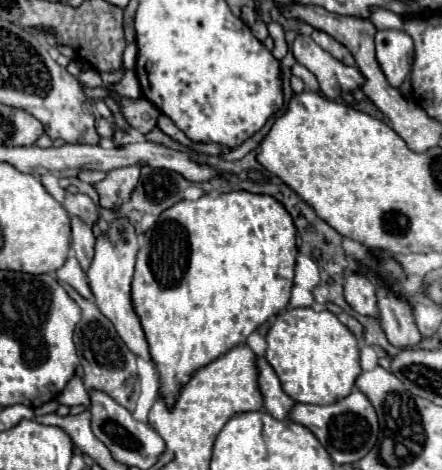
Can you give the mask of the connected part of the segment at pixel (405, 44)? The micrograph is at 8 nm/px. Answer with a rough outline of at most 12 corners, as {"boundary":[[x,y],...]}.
{"boundary":[[378,30],[376,60],[390,86],[408,78],[414,44],[402,30]]}

